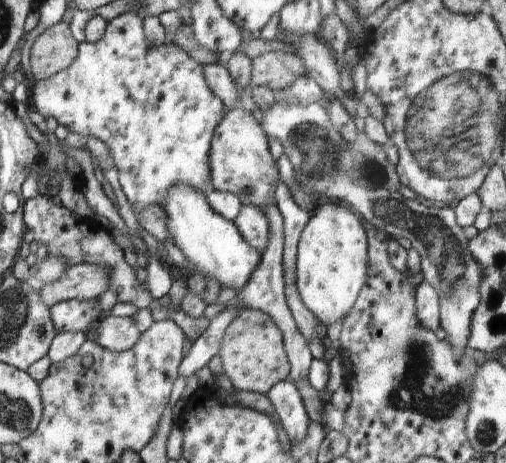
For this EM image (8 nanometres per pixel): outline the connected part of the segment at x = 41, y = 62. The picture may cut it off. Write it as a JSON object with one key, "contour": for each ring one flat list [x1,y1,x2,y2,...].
{"contour":[[65,21,45,29,31,47,33,82,45,80,70,67,77,57,79,45]]}

